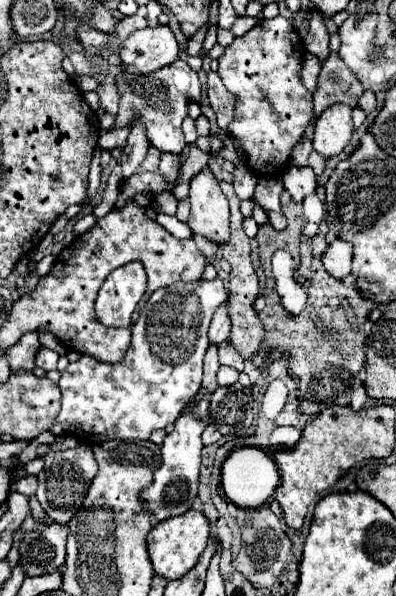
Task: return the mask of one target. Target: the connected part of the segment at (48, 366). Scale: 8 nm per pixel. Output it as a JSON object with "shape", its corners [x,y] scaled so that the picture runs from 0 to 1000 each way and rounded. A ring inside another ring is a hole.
{"shape":[[[104,582],[98,592],[93,592],[88,612],[104,616],[104,619],[114,619],[114,622],[129,622],[129,619],[144,619],[144,602],[149,602],[149,596],[139,589],[129,589],[119,582]]]}

